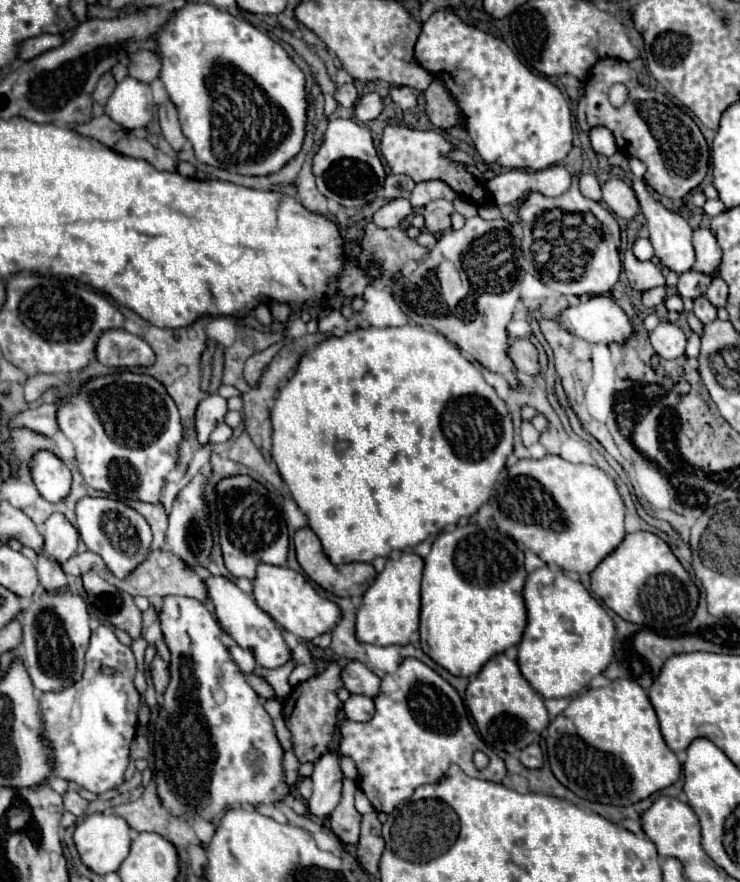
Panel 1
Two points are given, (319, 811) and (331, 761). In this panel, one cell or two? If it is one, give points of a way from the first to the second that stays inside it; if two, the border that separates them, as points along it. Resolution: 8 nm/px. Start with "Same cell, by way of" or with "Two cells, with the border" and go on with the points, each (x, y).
Same cell, by way of (327, 786)

